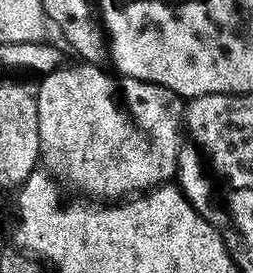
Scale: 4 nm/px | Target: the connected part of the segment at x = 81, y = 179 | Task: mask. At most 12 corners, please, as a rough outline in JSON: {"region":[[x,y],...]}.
{"region":[[77,62],[40,77],[40,163],[121,202],[176,177],[187,107]]}

